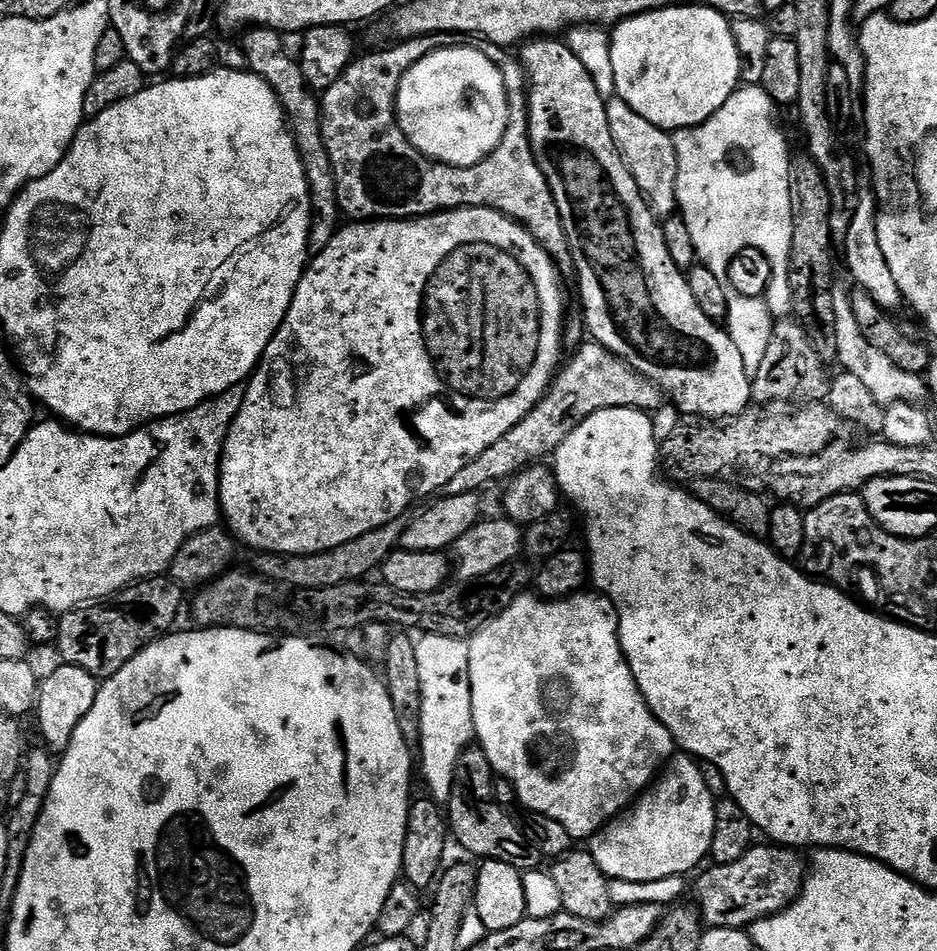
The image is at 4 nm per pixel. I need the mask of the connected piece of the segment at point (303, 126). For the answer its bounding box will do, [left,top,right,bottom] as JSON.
[243,26,342,254]

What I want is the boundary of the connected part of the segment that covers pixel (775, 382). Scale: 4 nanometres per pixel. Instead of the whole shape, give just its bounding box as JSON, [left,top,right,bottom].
[752,318,831,406]

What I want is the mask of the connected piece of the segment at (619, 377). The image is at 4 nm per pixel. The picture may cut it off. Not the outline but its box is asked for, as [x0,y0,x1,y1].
[442,342,666,496]

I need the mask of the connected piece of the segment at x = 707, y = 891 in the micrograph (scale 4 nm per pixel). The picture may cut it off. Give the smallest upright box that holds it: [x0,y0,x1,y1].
[696,846,806,929]

